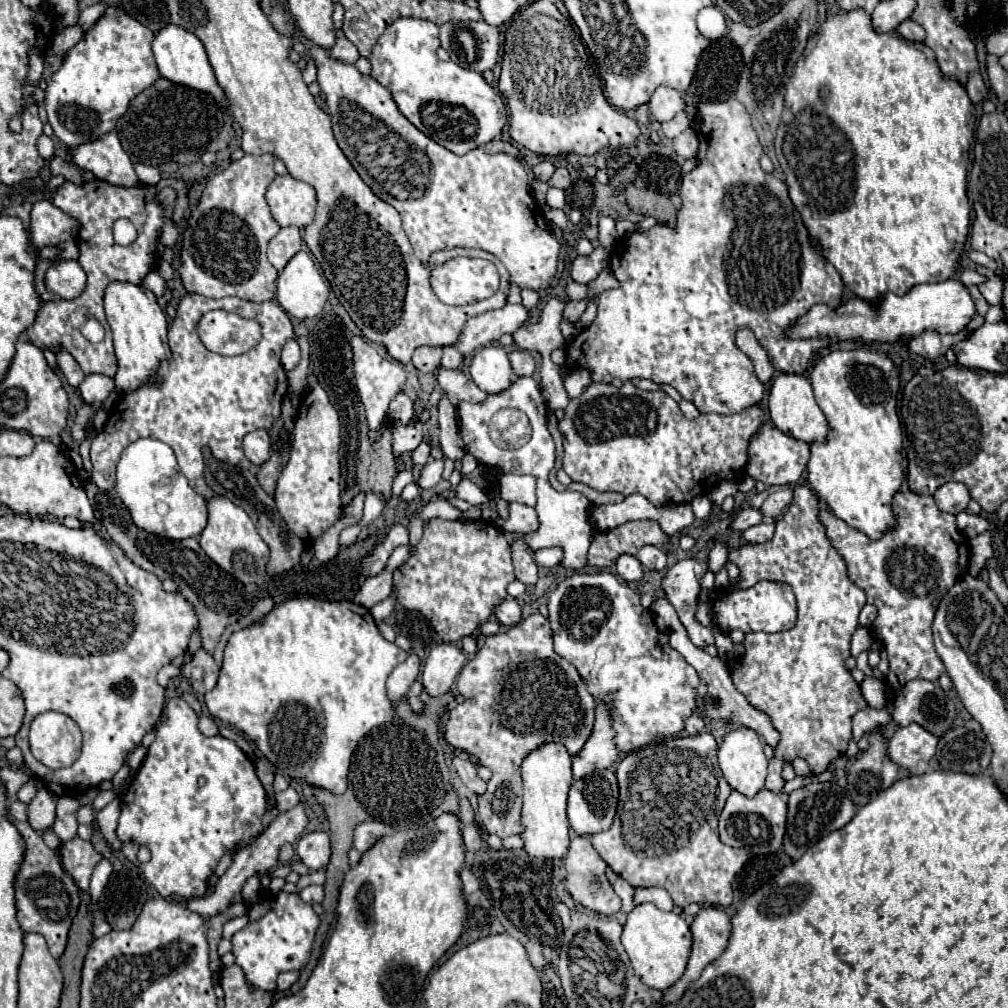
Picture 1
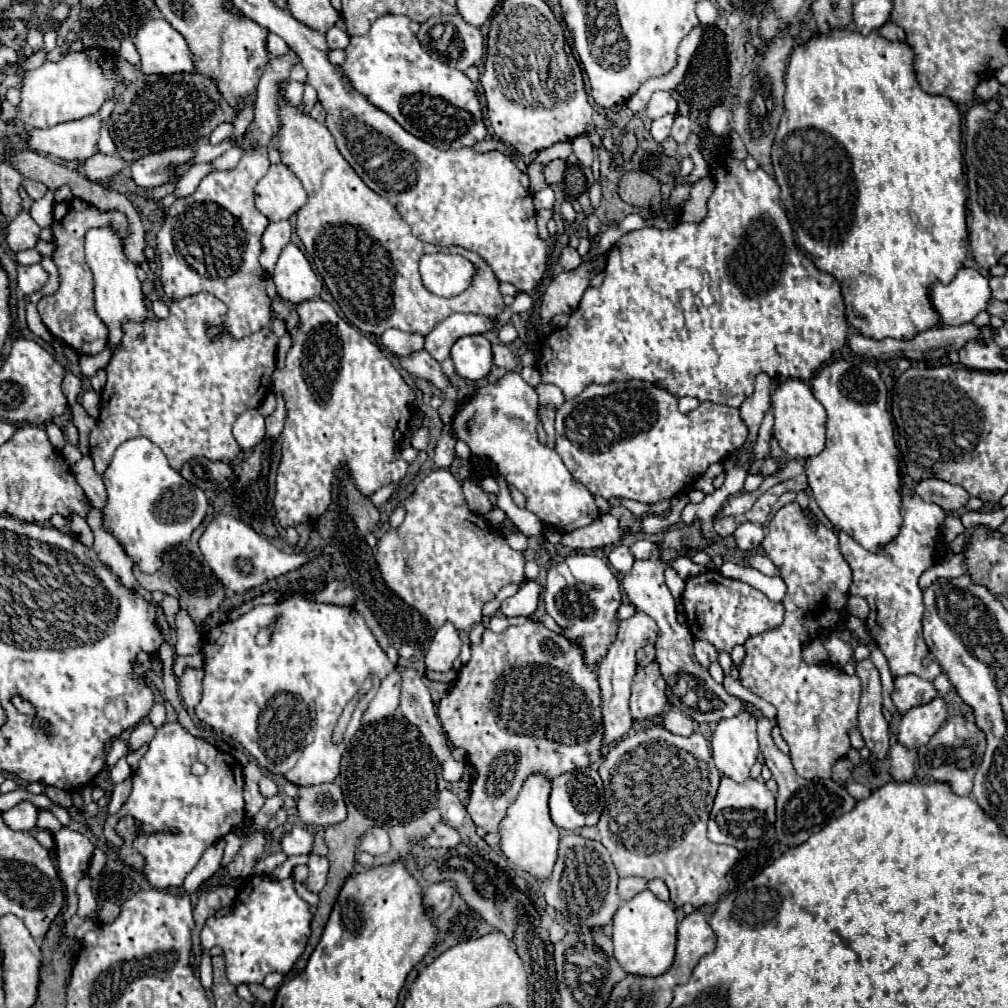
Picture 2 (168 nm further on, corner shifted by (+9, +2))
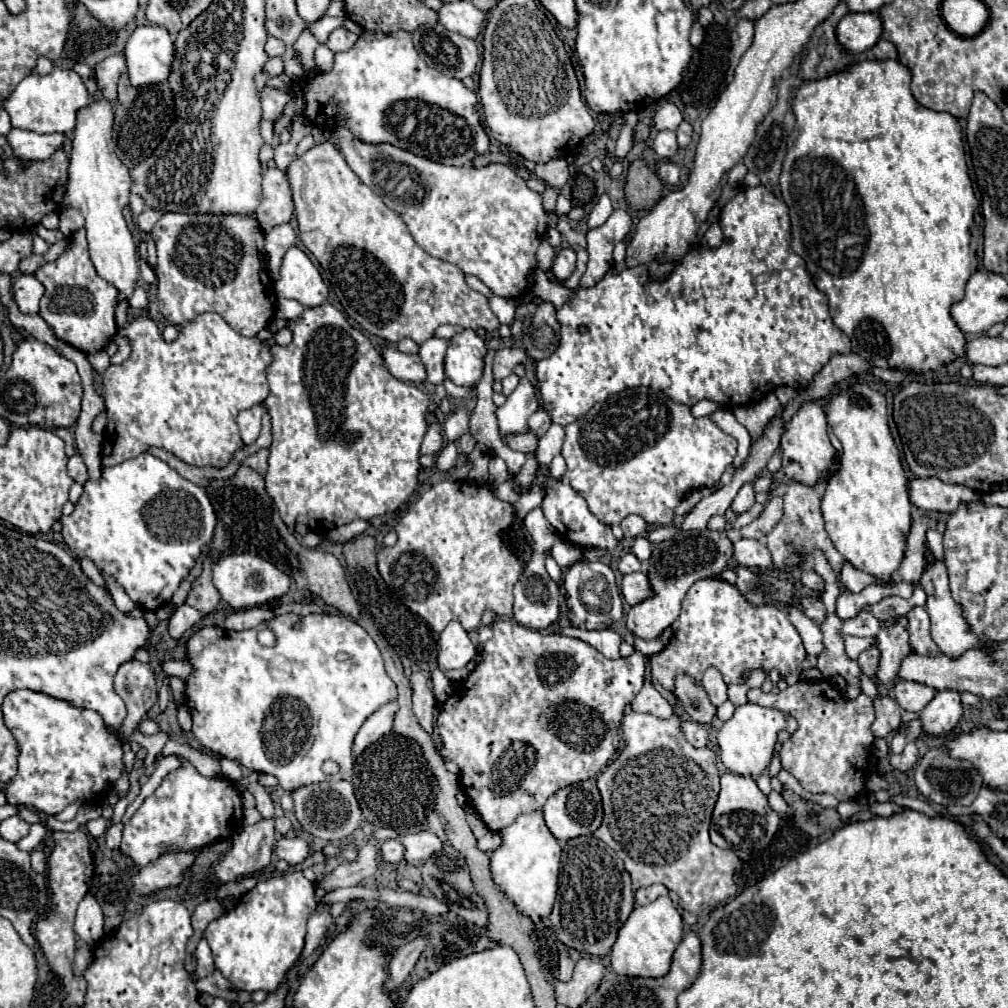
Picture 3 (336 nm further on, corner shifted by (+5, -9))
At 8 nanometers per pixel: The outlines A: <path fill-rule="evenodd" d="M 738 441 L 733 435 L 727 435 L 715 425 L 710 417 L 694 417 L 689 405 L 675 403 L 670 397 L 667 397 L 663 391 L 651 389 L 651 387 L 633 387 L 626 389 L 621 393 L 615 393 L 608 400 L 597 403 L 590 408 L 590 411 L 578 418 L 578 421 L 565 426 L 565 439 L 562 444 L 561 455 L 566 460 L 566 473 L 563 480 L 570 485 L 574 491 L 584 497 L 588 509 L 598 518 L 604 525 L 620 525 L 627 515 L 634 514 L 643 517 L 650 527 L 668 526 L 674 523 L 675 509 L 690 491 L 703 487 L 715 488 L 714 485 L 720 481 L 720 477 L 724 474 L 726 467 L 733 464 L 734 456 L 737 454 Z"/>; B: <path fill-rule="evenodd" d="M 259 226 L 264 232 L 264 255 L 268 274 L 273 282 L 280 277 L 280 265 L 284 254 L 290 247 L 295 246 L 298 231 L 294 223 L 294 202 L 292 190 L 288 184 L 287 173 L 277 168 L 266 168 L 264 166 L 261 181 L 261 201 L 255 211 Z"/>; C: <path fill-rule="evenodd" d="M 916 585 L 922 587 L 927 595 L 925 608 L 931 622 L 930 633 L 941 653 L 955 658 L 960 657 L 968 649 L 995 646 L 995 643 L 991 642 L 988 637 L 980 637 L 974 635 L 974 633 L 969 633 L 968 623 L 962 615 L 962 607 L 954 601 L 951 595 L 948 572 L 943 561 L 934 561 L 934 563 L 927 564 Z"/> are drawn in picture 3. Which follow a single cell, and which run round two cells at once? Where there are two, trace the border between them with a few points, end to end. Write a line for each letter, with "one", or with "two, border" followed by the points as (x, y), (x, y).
A: one
B: two, border (291, 222), (276, 224), (264, 232)
C: one

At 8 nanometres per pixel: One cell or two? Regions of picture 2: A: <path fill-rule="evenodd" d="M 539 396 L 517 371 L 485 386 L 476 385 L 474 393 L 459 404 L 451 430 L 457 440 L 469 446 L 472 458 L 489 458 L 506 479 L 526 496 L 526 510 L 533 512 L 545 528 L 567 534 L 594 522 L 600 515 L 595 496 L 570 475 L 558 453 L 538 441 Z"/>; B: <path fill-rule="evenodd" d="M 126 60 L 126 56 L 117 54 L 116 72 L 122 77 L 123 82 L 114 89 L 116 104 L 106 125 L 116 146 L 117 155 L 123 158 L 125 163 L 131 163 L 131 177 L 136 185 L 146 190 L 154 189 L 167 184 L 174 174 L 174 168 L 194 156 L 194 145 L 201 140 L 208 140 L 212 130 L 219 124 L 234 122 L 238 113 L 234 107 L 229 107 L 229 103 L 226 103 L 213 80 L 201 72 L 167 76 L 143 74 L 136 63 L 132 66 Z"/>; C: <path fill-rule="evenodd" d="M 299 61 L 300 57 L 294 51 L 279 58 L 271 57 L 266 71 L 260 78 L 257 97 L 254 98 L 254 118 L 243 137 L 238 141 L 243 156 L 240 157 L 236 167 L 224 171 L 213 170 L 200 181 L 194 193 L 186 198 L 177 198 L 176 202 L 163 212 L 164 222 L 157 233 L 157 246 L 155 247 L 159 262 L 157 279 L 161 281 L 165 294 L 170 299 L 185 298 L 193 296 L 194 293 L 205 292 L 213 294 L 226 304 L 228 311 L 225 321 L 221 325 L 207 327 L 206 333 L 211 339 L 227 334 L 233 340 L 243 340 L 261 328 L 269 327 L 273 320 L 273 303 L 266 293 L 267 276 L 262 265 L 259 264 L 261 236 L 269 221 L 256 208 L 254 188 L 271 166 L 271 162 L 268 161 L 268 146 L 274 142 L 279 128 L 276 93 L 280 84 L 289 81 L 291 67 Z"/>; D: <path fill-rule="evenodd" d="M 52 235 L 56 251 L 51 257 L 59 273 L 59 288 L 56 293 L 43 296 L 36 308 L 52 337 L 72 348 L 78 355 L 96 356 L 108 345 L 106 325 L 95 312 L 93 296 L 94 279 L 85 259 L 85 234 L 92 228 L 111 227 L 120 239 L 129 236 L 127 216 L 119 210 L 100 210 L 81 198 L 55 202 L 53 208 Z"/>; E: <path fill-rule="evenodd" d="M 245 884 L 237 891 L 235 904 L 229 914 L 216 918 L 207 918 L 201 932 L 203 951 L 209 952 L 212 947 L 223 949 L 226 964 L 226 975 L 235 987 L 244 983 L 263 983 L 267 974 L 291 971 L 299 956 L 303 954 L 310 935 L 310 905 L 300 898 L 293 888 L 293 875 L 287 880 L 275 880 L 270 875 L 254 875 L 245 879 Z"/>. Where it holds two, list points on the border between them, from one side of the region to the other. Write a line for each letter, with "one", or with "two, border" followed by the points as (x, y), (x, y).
A: one
B: two, border (191, 148), (188, 146), (169, 147), (155, 153), (146, 154), (131, 163)
C: one
D: one
E: one

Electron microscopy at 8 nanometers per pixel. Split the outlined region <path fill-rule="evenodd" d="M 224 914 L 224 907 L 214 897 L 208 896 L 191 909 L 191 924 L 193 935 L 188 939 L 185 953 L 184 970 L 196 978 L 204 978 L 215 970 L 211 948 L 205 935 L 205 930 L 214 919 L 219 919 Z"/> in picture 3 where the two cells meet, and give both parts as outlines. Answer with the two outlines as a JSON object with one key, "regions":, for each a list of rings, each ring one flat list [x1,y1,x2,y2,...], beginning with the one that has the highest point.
{"regions":[[[208,896,198,904,194,909,191,909,191,924,193,928,193,935,188,939,185,953,184,970,189,975,194,976,196,969,195,955,197,944,205,935,205,930,209,923,214,919,219,919,224,914,224,907,221,902,215,900,214,897]],[[202,938,202,940,200,940,200,942,197,944,194,955,196,962,194,977,204,978,211,975,215,970,215,966,211,948,209,948,209,943,206,938]]]}

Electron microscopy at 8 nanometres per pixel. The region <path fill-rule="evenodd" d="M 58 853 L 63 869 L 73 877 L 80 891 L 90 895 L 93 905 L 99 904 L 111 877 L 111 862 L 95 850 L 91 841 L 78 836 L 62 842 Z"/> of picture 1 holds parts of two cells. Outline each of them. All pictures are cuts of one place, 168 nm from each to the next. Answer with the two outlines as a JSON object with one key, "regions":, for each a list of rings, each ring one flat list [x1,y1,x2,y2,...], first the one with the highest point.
{"regions":[[[75,836,62,842,58,849,63,869,73,877,81,892,87,892,97,864,104,858,95,850,91,841]],[[105,857,97,864,87,893,90,895,93,905,99,904,100,897,104,894,104,888,108,884,112,873,112,864]]]}

